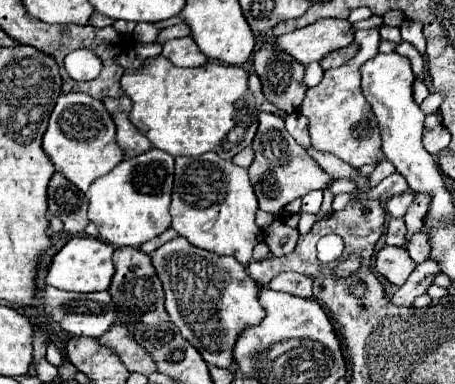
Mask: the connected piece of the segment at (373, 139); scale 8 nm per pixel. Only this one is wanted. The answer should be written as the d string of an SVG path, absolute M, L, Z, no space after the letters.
M368 28L368 30L356 30L354 42L360 44L360 54L354 56L350 62L346 62L340 68L332 68L324 74L322 82L314 88L308 88L306 98L300 106L300 114L308 118L310 138L312 146L320 152L330 152L344 160L346 164L360 168L364 164L372 164L376 160L382 160L382 140L376 116L362 96L360 90L360 64L370 60L378 54L378 42L380 42L380 30Z

